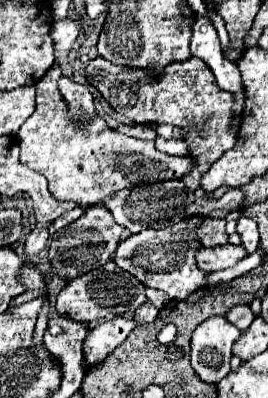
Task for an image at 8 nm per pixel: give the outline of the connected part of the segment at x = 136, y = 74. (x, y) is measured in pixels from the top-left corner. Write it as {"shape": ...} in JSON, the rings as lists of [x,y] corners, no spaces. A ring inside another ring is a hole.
{"shape":[[[97,57],[85,69],[85,77],[87,77],[87,83],[93,85],[107,99],[107,103],[115,111],[125,115],[129,121],[169,123],[185,131],[189,155],[195,157],[195,163],[197,163],[197,167],[191,173],[187,173],[187,177],[183,177],[183,183],[191,191],[199,189],[201,175],[237,141],[237,135],[231,133],[229,129],[231,117],[233,117],[233,111],[231,111],[233,95],[227,91],[221,91],[215,83],[211,69],[195,57],[183,63],[175,61],[167,65],[167,69],[161,73],[147,73],[143,69],[133,69],[133,67],[117,67]]]}

